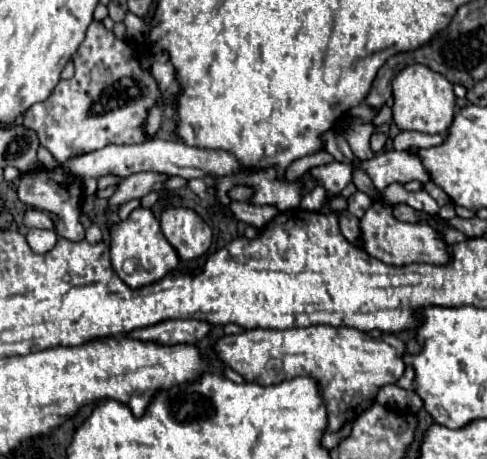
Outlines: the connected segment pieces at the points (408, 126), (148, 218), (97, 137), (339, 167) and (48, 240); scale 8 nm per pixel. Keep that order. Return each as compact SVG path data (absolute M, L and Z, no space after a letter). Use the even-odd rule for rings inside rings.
M410 64L402 72L398 72L396 78L392 80L392 96L394 96L394 106L392 106L394 124L400 130L442 134L446 132L448 124L452 124L454 104L456 104L452 84L424 64Z
M136 208L130 212L126 220L120 220L110 226L110 260L114 272L130 286L130 288L140 288L140 284L152 284L152 280L164 278L168 272L172 272L178 264L178 252L172 248L172 244L164 238L160 230L160 222L148 208ZM134 258L138 262L138 268L132 274L126 274L122 270L124 260Z
M92 20L88 26L84 42L78 46L78 50L72 56L76 72L70 80L60 80L54 88L54 92L34 106L30 106L24 112L24 126L36 130L40 136L40 144L44 148L50 148L52 156L58 162L64 162L76 154L100 150L106 144L140 144L144 142L144 120L148 118L152 106L156 106L158 100L164 100L166 92L162 92L156 84L156 78L150 70L144 70L138 58L138 50L134 44L128 44L126 40L120 40L114 36L112 30L106 30L102 22Z
M330 162L330 164L324 164L324 166L316 166L316 168L310 168L308 170L312 178L320 180L324 184L324 188L336 196L346 184L352 182L352 174L354 174L354 166L352 164L346 164L346 162Z
M40 228L28 230L26 238L34 252L48 252L48 248L52 248L52 244L56 244L56 240L58 240L54 230L40 230Z

